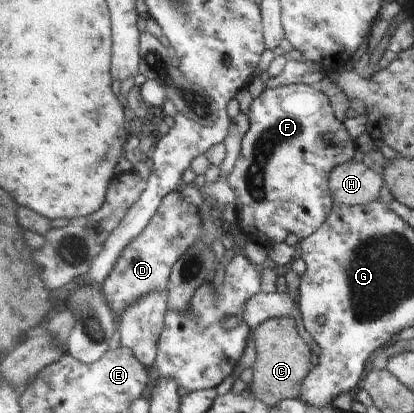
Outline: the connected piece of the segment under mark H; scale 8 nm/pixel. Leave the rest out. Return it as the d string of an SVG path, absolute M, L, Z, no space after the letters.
M346 162L331 171L329 191L333 203L355 206L378 200L382 175L374 173L362 162Z

